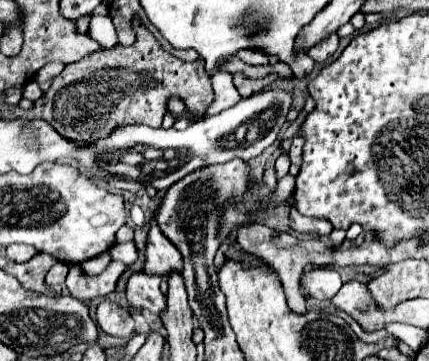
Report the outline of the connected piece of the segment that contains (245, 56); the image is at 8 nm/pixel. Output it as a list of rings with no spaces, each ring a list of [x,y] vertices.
[[[245,48],[245,50],[237,52],[237,56],[245,64],[267,64],[269,62],[269,56],[265,52],[261,52],[261,48]]]

